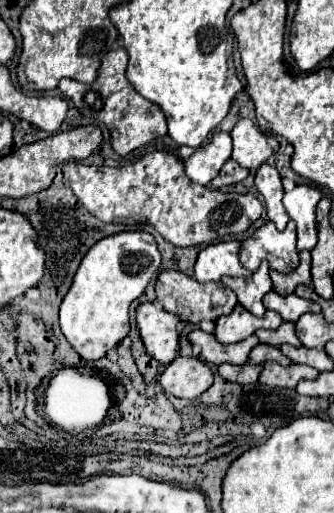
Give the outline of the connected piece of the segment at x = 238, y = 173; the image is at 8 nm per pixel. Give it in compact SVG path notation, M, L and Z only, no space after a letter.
M229 160L229 162L225 162L225 164L223 164L221 172L217 174L217 178L213 178L213 180L209 182L209 188L215 188L215 190L217 190L217 188L221 188L221 186L241 182L241 180L245 180L245 178L247 178L247 174L249 174L249 170L245 170L245 168L237 166L237 162Z

